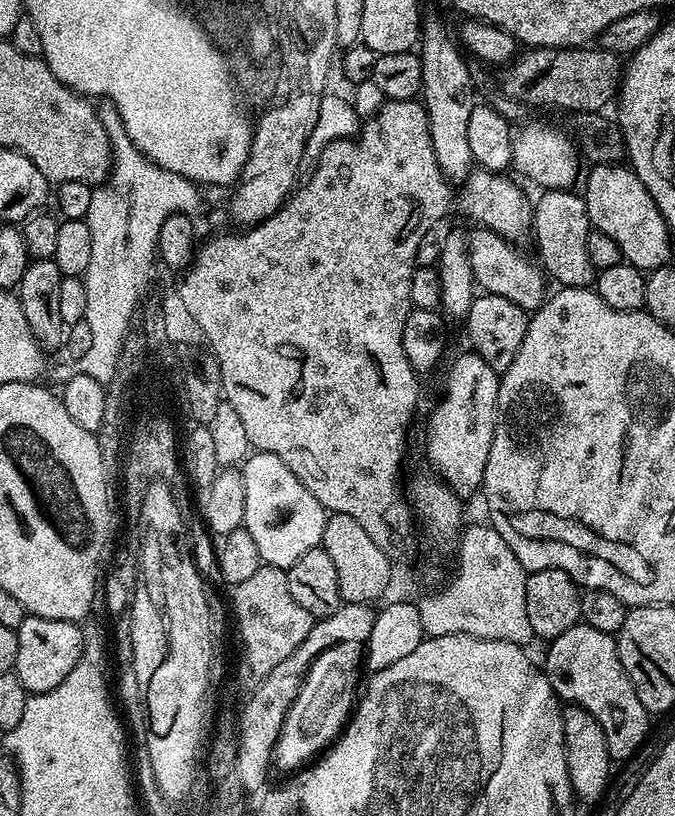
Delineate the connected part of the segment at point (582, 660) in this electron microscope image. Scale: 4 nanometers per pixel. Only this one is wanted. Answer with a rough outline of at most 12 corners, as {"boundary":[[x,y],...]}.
{"boundary":[[578,622],[542,671],[602,726],[613,761],[649,739],[615,635]]}

